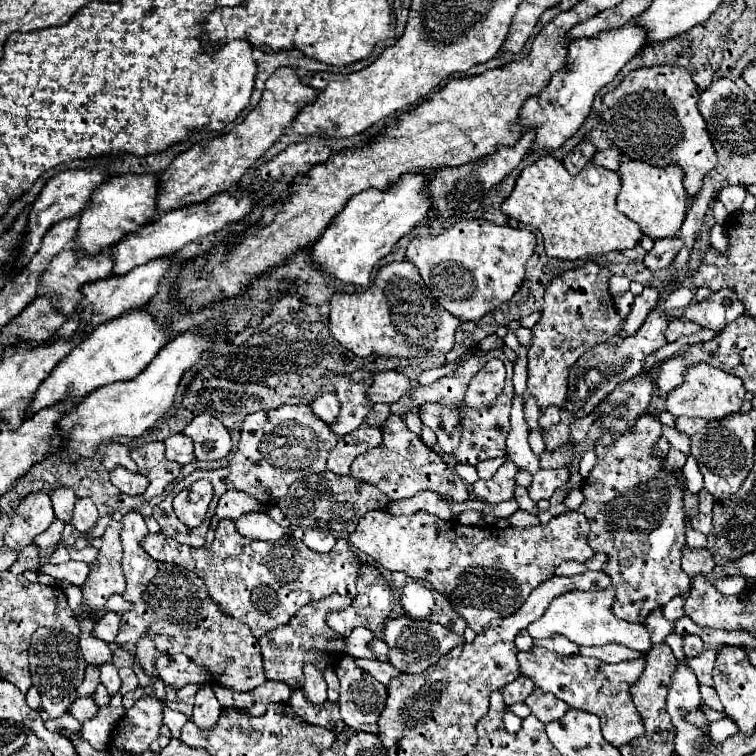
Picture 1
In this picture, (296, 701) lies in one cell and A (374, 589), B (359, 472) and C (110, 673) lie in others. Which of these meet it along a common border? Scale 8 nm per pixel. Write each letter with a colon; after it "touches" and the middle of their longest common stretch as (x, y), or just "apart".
A: apart
B: apart
C: apart

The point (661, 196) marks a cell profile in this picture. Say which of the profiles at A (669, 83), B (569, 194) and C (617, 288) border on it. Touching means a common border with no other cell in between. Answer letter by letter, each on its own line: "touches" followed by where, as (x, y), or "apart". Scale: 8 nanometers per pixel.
A: touches (665, 167)
B: touches (620, 211)
C: apart

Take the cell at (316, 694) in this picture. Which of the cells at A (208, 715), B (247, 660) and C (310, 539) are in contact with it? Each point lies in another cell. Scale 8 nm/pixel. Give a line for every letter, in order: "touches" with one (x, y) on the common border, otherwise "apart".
A: apart
B: apart
C: apart

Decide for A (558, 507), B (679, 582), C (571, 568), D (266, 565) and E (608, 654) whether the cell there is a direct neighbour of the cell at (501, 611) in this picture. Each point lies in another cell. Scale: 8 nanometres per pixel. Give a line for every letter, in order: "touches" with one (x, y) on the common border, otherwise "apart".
A: touches (560, 514)
B: touches (589, 530)
C: touches (565, 561)
D: touches (352, 547)
E: apart

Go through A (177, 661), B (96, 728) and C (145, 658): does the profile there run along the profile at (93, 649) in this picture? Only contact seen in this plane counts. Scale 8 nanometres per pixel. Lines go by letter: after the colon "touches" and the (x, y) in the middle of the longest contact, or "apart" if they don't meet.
A: apart
B: apart
C: apart

